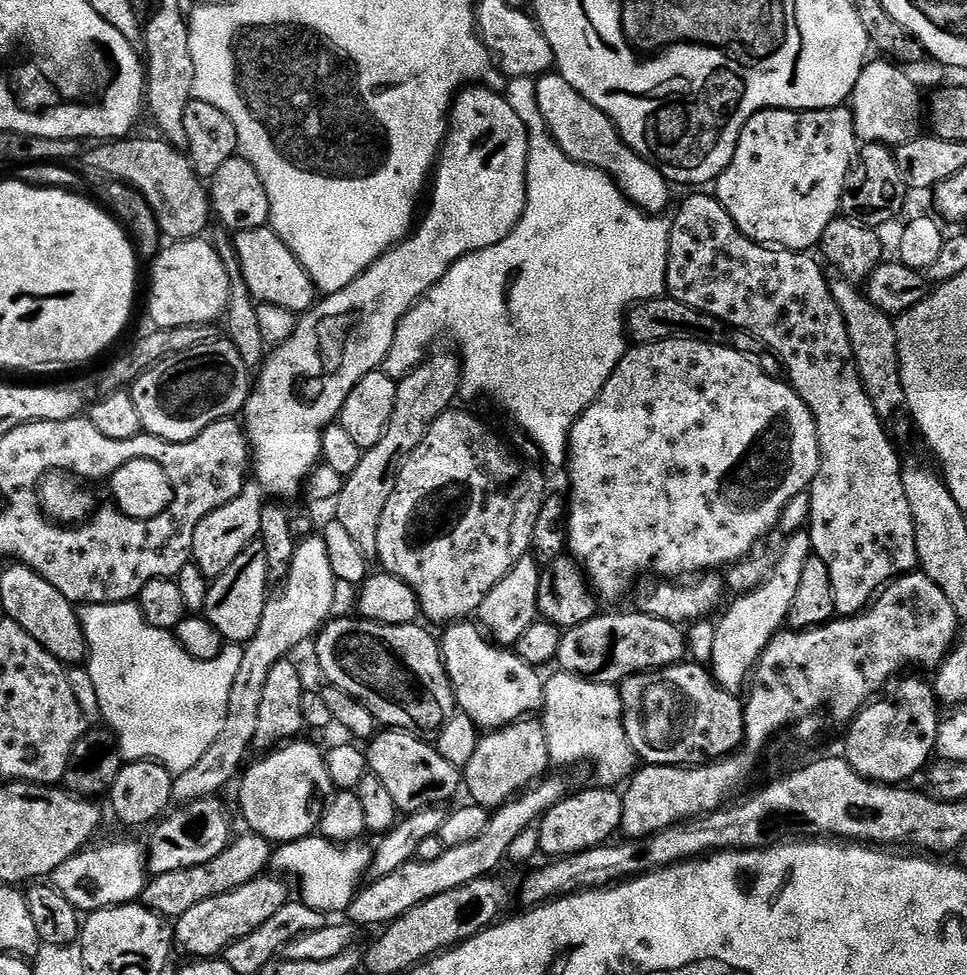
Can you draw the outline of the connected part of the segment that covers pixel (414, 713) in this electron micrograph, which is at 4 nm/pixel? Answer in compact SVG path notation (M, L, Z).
M355 615L338 616L329 619L314 636L316 660L328 679L327 683L365 704L377 722L389 729L413 734L435 733L439 730L444 721L453 715L456 698L452 695L452 683L444 669L444 660L440 657L437 637L420 628L419 623L379 624Z

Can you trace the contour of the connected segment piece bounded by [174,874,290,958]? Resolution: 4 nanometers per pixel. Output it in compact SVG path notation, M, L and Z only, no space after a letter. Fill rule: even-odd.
M276 874L256 876L250 882L238 886L220 896L214 896L204 902L198 902L186 910L186 914L175 917L174 944L192 958L216 958L224 949L238 938L246 938L250 930L262 926L266 918L274 918L282 906L289 903L288 888Z

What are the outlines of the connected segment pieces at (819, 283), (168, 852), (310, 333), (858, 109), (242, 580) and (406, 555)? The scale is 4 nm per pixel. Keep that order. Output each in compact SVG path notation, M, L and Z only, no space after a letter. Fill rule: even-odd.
M715 195L692 196L676 212L676 217L671 217L670 231L668 234L668 282L666 285L667 295L672 296L678 302L686 306L694 306L694 310L702 310L714 318L718 318L725 326L731 326L733 329L741 332L748 332L755 336L765 349L771 350L778 357L783 371L786 373L787 383L792 385L810 410L810 414L816 419L816 433L820 443L820 469L818 474L812 479L810 495L810 510L812 519L810 521L810 535L812 537L812 550L814 556L821 560L830 574L832 583L832 593L834 594L834 606L841 617L858 616L867 609L872 603L874 597L885 586L892 583L897 576L902 576L906 572L913 571L917 567L916 558L916 523L910 510L910 502L906 498L904 489L904 473L900 456L896 453L896 448L892 445L892 440L888 437L888 432L884 429L885 421L874 410L874 402L864 389L864 383L860 377L860 371L856 365L856 355L850 342L850 334L846 330L846 322L842 318L842 310L832 297L832 291L828 288L829 277L824 276L824 272L811 260L811 255L802 252L789 252L781 250L775 246L765 246L756 244L730 218L728 211L722 207Z
M202 796L176 807L151 829L152 841L146 844L146 867L152 876L210 862L210 858L218 858L218 854L225 852L233 839L234 831L232 832L232 824L228 821L228 808L220 798Z
M469 86L463 89L453 99L450 113L450 127L439 161L434 169L434 183L430 188L430 196L431 192L432 201L429 202L428 209L426 209L426 204L418 223L415 225L414 231L409 235L408 239L401 240L385 256L378 257L361 276L356 278L354 282L350 282L350 286L346 286L337 292L327 293L309 312L303 313L297 319L294 334L290 334L290 338L286 338L286 342L275 345L267 353L266 359L258 372L260 377L257 380L255 377L254 387L251 389L248 403L244 406L242 423L248 433L250 456L254 461L255 483L259 484L269 497L280 498L276 496L296 495L299 497L301 495L307 478L312 473L312 469L321 463L322 457L320 451L322 450L322 442L324 441L324 431L330 425L337 423L346 398L350 398L350 390L354 390L354 386L358 386L358 382L362 382L362 378L366 378L366 374L377 371L383 365L386 354L396 337L400 319L444 277L451 264L458 262L463 256L469 256L472 252L486 250L490 246L502 242L502 238L506 238L518 226L518 222L524 216L526 202L528 201L528 131L526 130L526 126L522 126L522 118L518 118L518 114L514 114L514 110L510 110L510 102L499 91L487 86Z
M888 58L876 59L880 60L865 63L850 97L856 139L864 144L905 144L921 135L920 123L926 120L926 104L923 99L920 101L922 90L910 82L907 71L899 63Z
M253 542L230 562L230 566L208 585L208 597L202 615L222 634L225 641L245 645L254 638L258 622L262 622L262 610L268 604L270 573L263 544Z
M456 411L443 412L428 427L426 438L422 438L422 442L409 454L408 459L404 461L400 468L394 486L394 494L390 494L390 502L386 502L386 510L382 510L382 522L378 526L378 550L376 551L379 567L390 573L394 578L406 582L406 586L410 586L410 590L414 590L414 594L420 603L423 619L425 621L427 619L433 620L434 623L440 624L439 626L447 626L471 617L468 615L471 612L473 615L479 609L480 603L486 598L486 594L490 594L490 590L494 590L494 586L498 586L498 582L502 582L502 578L506 578L506 574L510 574L510 570L520 559L529 555L534 538L534 526L546 497L544 476L534 465L523 464L478 417L471 416L468 412Z

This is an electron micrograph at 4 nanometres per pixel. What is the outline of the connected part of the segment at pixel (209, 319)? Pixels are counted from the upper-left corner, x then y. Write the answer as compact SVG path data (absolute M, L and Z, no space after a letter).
M207 239L172 242L156 257L152 268L152 293L148 296L148 316L156 328L177 328L195 324L213 324L227 313L232 302L232 277L228 275L217 245L207 244Z

